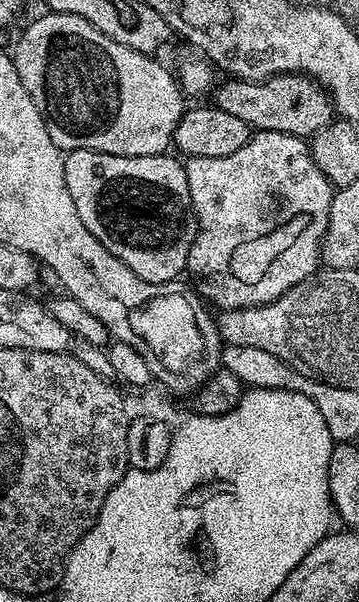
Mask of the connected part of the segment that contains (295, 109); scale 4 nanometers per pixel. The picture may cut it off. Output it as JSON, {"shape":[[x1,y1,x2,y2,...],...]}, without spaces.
{"shape":[[280,73,265,81,224,80,214,89,216,108,230,111,230,115,242,119,254,131,282,131,311,139,334,120,334,106,325,87,302,73]]}

